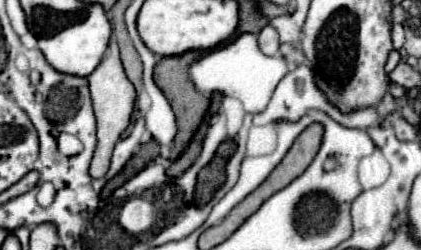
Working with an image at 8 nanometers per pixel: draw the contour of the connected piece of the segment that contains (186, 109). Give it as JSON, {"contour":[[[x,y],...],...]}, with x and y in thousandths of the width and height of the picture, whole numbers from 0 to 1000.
{"contour":[[[451,200],[451,208],[437,208],[428,224],[394,224],[366,272],[366,328],[375,336],[375,352],[399,392],[399,408],[404,408],[413,456],[418,456],[418,480],[423,480],[423,544],[413,552],[413,592],[404,608],[404,640],[418,640],[437,608],[437,592],[447,584],[456,536],[466,528],[466,512],[480,488],[480,472],[485,472],[485,456],[494,440],[494,416],[499,416],[499,400],[489,384],[480,384],[461,352],[461,336],[451,328],[451,312],[447,312],[447,264],[456,248],[466,248],[470,232],[480,232],[485,216],[489,216],[485,200]]]}

